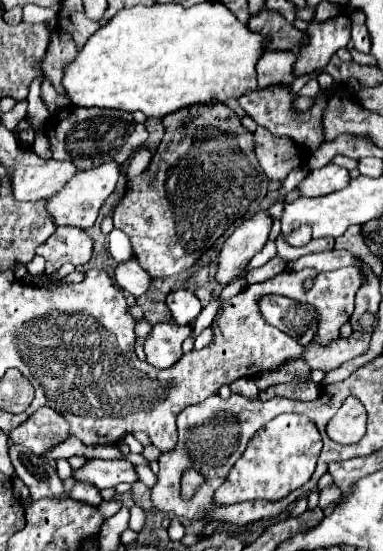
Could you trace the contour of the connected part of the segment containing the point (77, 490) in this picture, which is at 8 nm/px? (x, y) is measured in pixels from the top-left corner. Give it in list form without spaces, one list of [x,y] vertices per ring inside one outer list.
[[[76,481],[72,491],[70,491],[70,497],[76,499],[76,501],[82,501],[82,503],[90,503],[90,505],[100,505],[102,503],[100,489],[96,489],[96,485],[92,485],[92,483]]]

